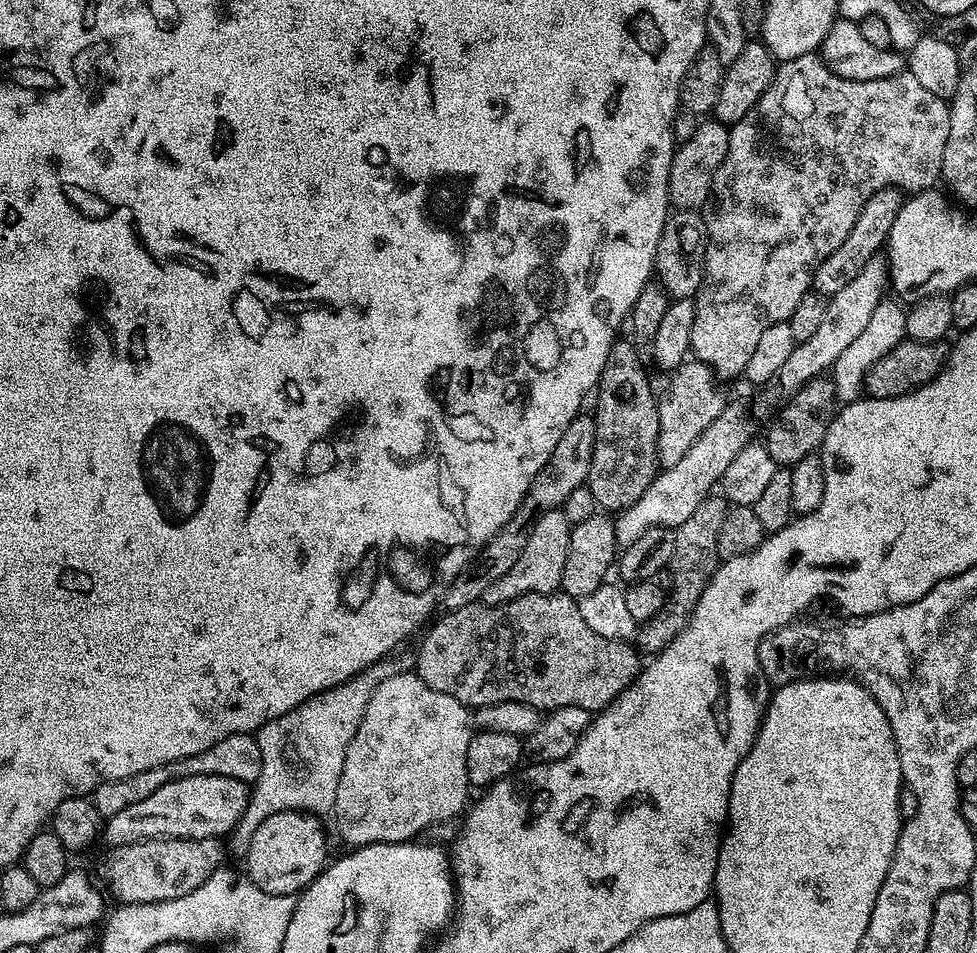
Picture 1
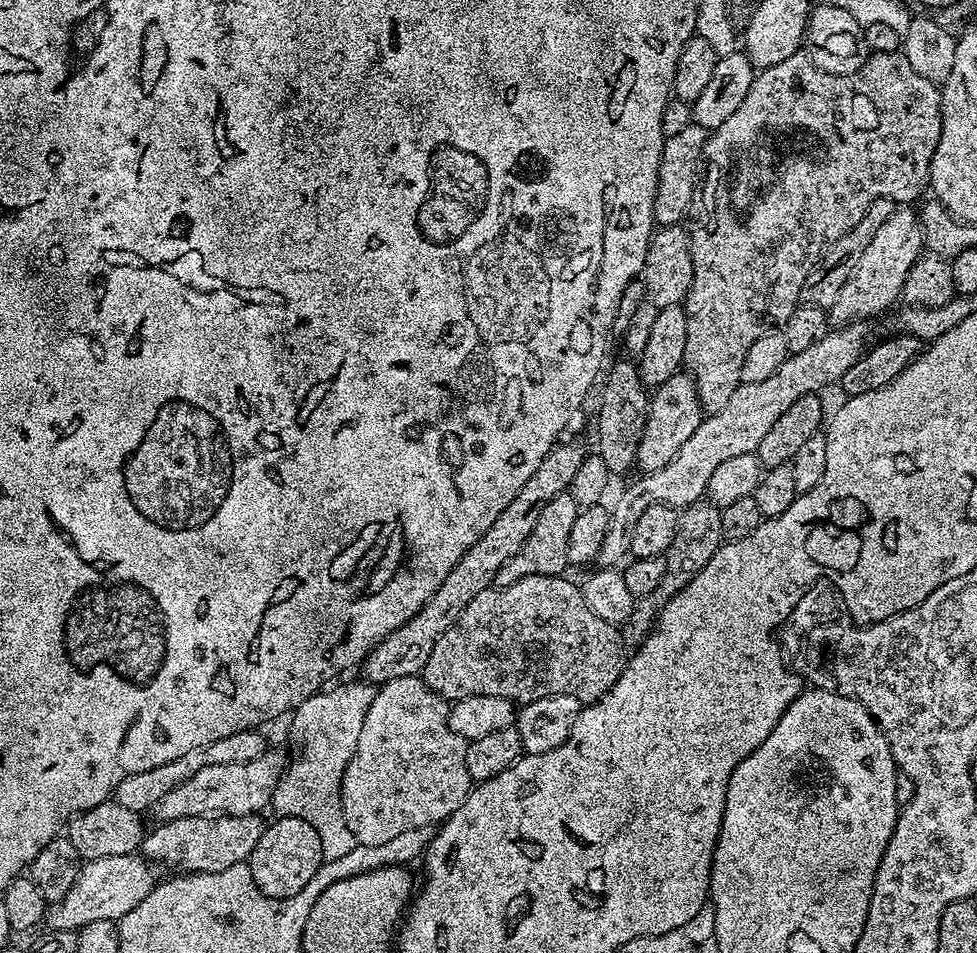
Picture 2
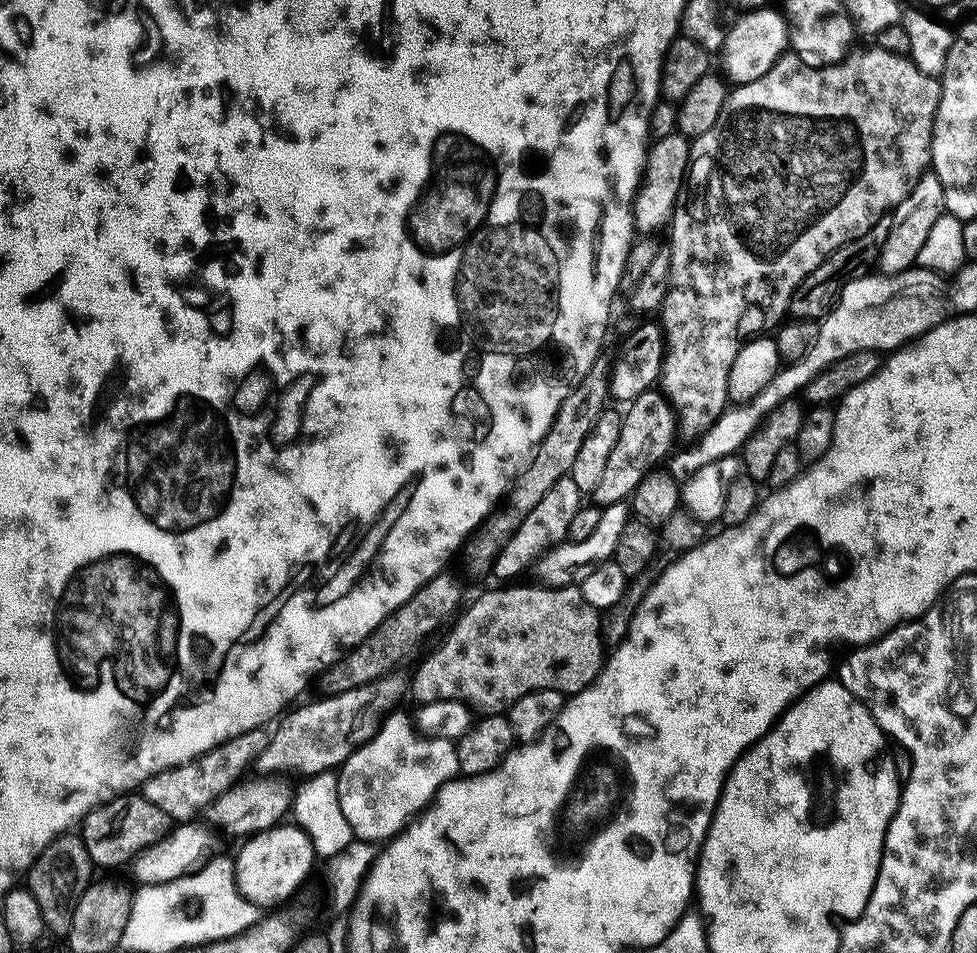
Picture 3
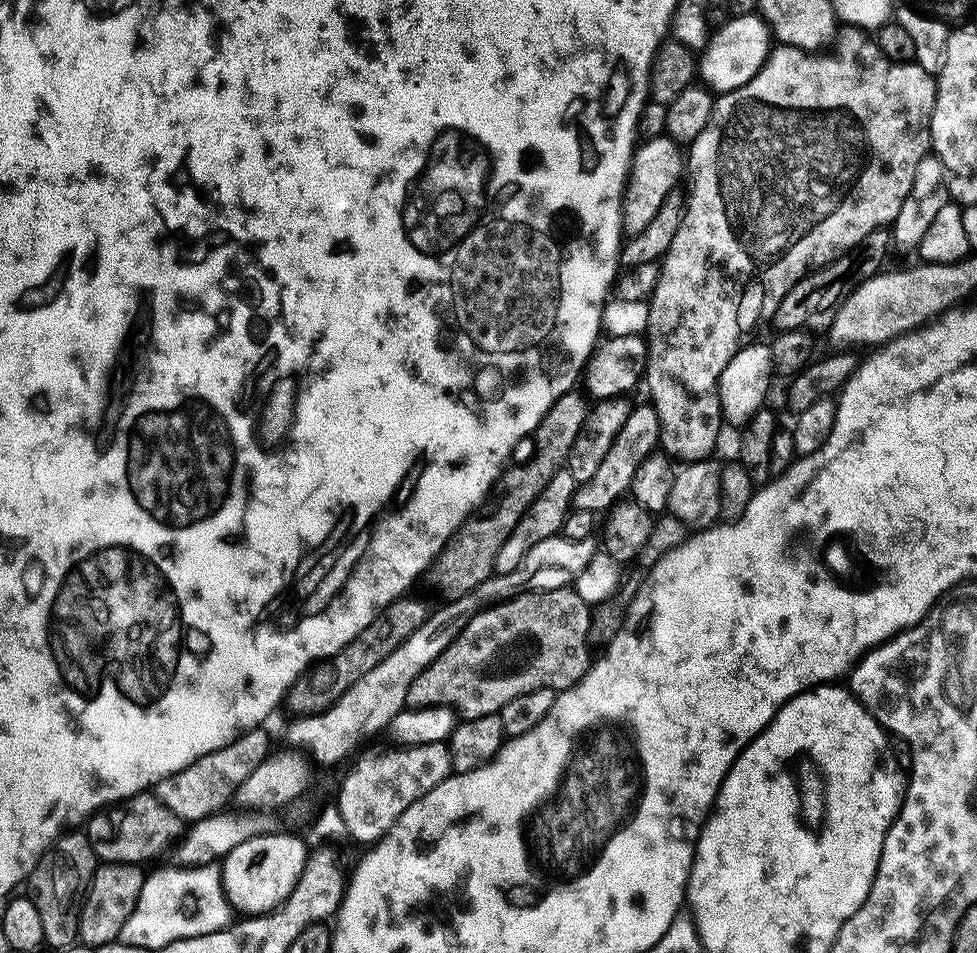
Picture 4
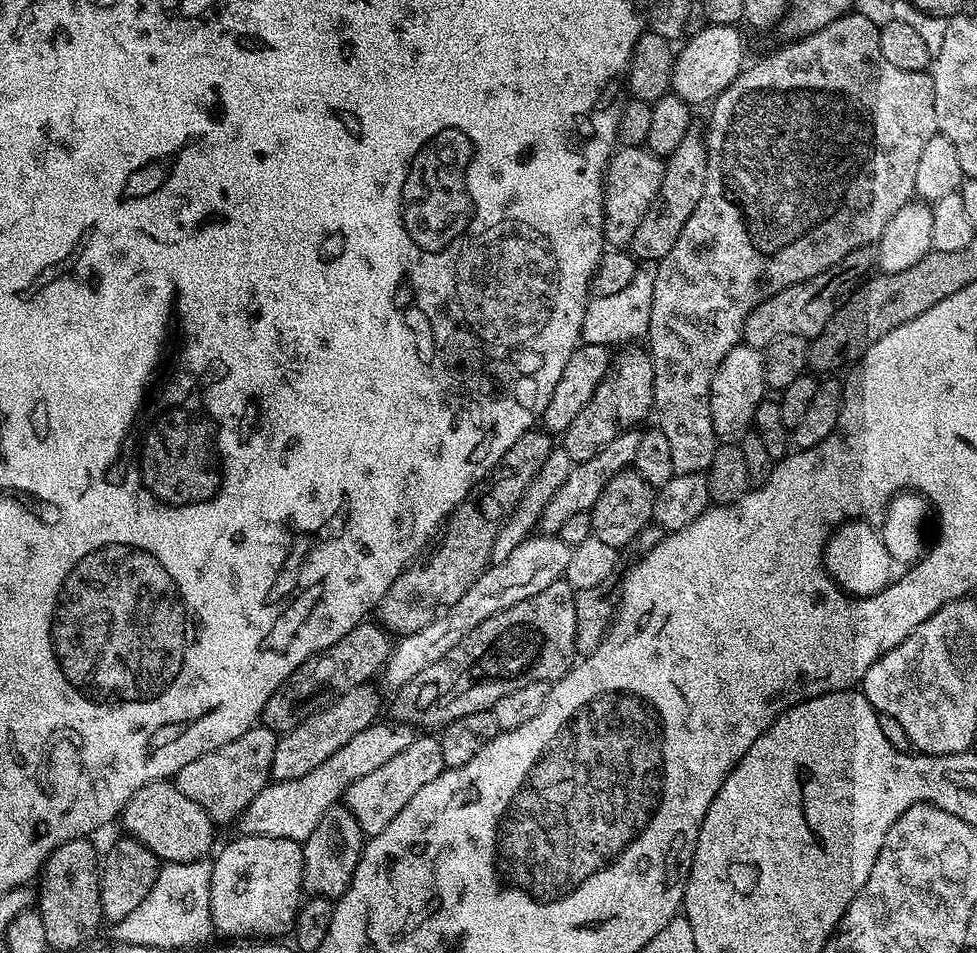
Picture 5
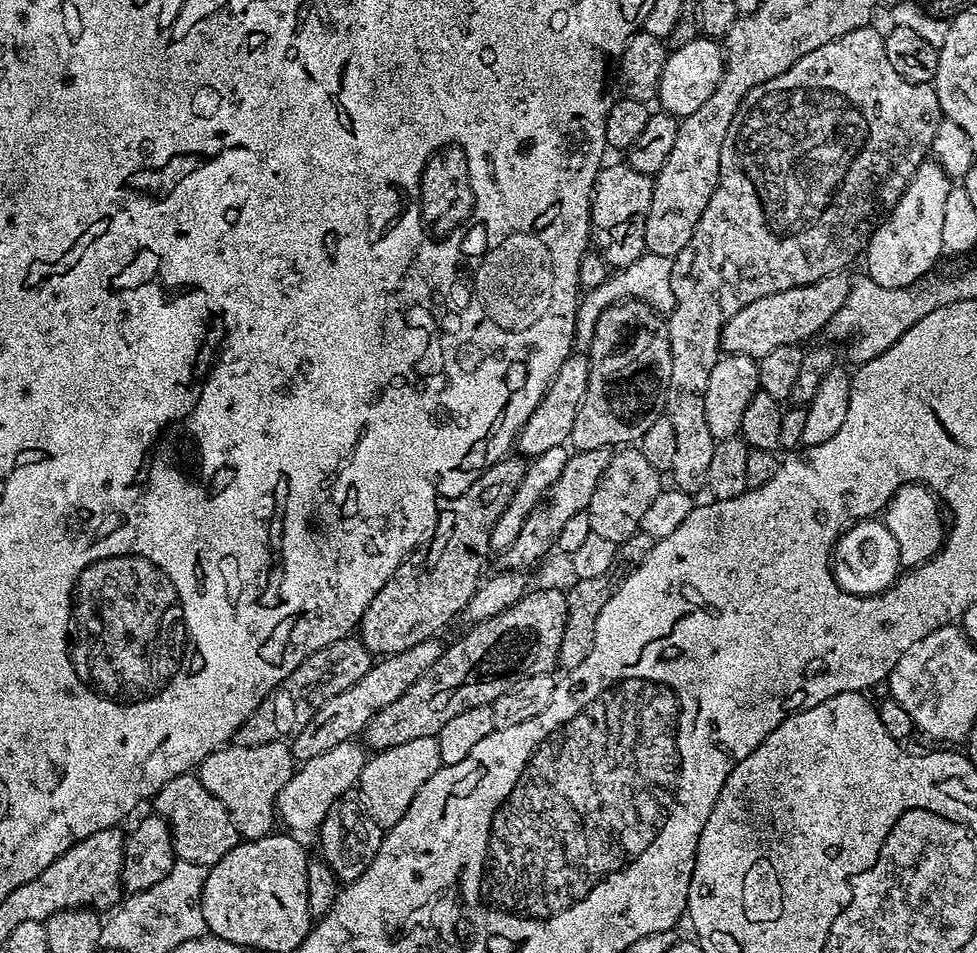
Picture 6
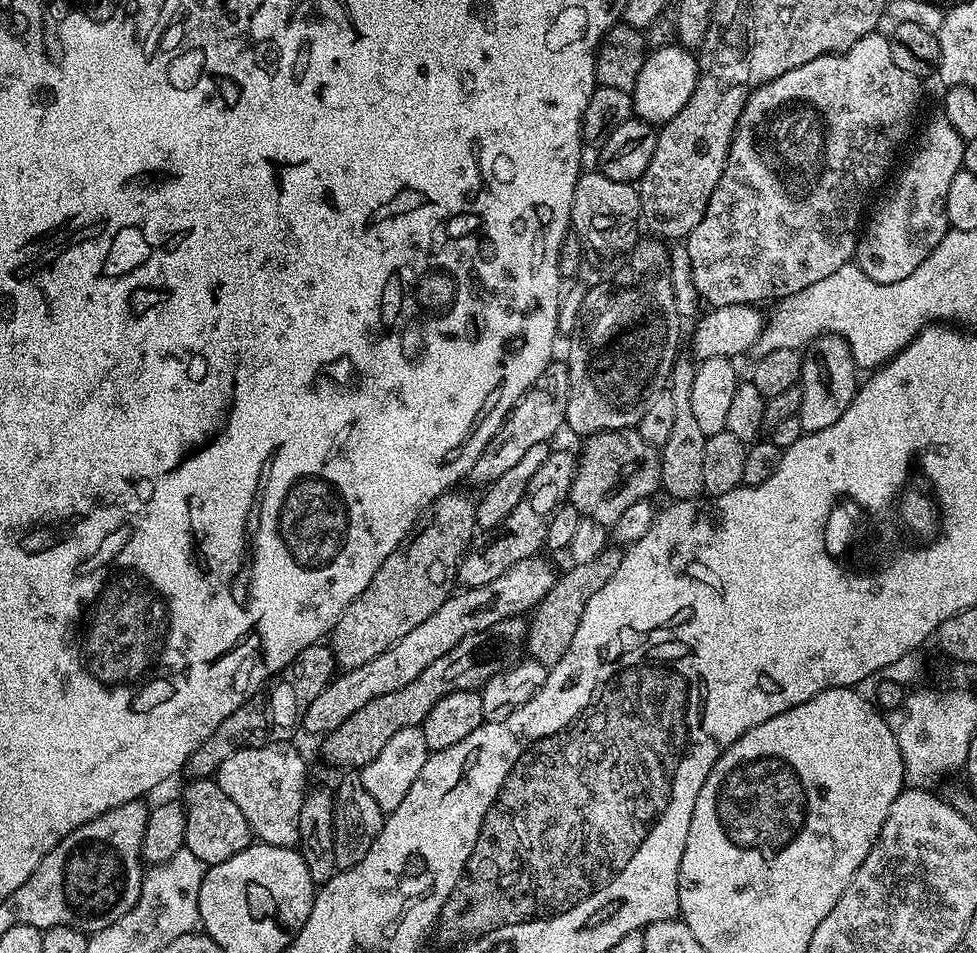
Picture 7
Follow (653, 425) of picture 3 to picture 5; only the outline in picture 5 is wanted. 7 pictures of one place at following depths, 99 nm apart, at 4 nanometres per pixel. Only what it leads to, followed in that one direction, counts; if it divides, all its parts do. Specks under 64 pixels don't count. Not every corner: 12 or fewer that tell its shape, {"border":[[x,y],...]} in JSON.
{"border":[[639,431],[620,432],[573,463],[539,531],[557,535],[591,512],[606,482],[635,461]]}

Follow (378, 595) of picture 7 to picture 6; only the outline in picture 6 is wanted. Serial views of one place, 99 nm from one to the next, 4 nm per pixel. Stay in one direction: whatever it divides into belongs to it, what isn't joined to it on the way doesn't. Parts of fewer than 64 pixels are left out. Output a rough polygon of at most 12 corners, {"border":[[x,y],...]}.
{"border":[[489,464],[443,501],[428,549],[359,616],[376,658],[431,639],[481,583],[480,555],[524,477]]}

